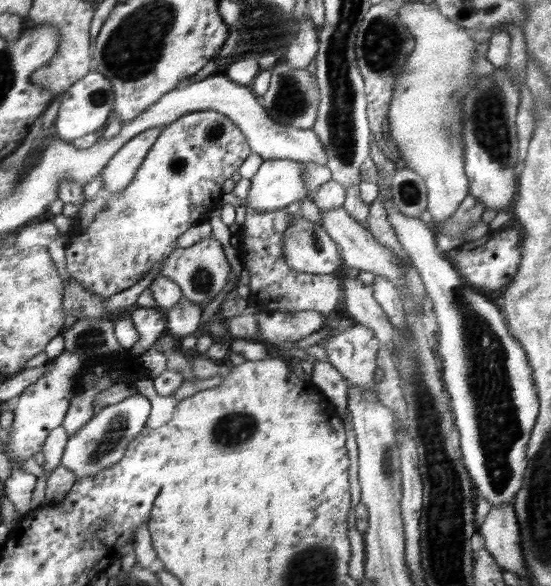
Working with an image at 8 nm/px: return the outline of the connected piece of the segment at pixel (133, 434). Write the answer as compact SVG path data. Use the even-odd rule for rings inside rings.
M142 394L127 398L120 404L105 406L92 422L88 422L78 434L70 437L62 463L77 474L78 481L89 476L94 477L95 474L117 465L126 456L135 438L147 427L153 409L154 403Z

